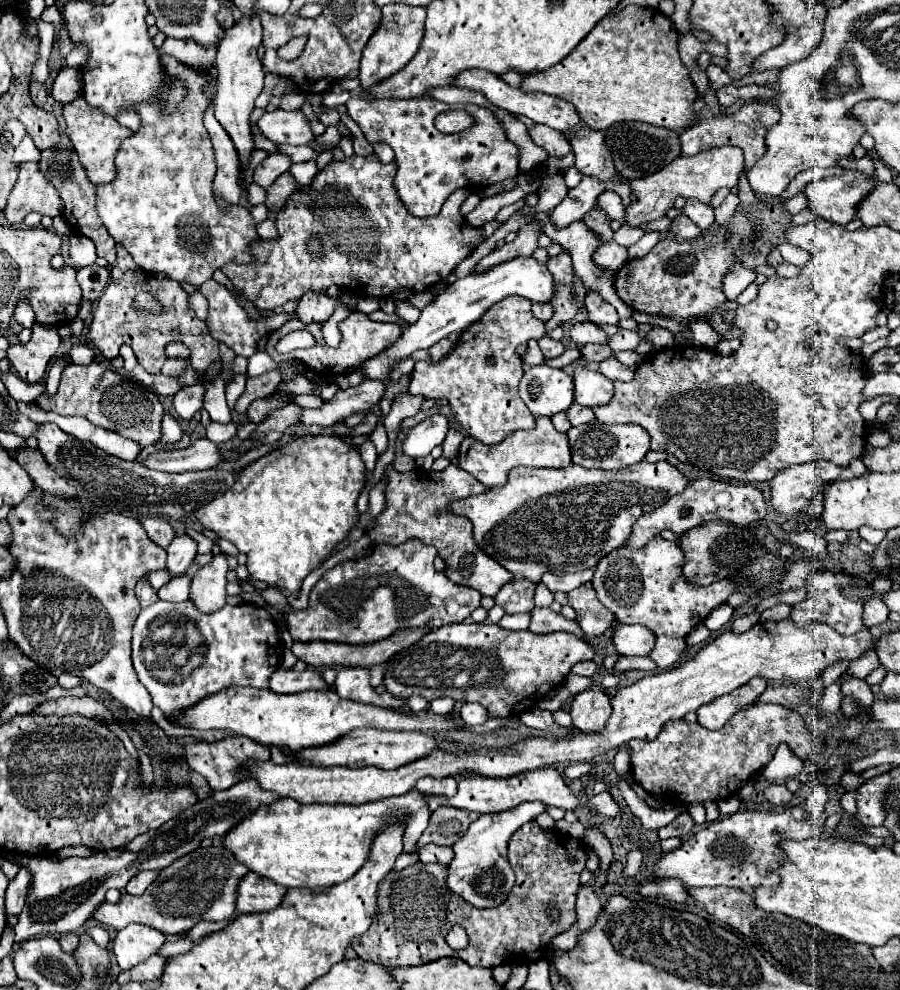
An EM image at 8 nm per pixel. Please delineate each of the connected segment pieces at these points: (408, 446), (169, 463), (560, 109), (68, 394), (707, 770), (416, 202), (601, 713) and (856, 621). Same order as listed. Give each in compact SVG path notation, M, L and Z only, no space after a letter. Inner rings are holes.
M437 412L407 432L403 452L411 458L427 456L435 446L441 446L445 442L447 430L449 430L449 418Z
M199 438L185 450L159 450L143 464L163 472L197 472L217 466L221 460L223 458L217 452L217 444L207 438Z
M471 68L469 72L461 72L461 76L457 76L457 80L453 80L455 88L467 88L473 92L481 92L491 104L495 104L497 108L503 108L511 114L519 114L519 116L527 116L531 120L535 120L537 124L547 124L559 132L567 132L569 128L577 128L577 126L585 126L585 122L577 116L577 112L573 110L571 104L557 100L553 96L541 94L541 92L523 92L519 88L511 88L509 84L505 84L499 76L493 76L493 72L485 72L485 70L475 70Z
M101 362L79 366L65 366L55 394L43 392L35 404L45 412L55 412L61 416L83 416L95 426L113 430L123 438L129 438L141 446L155 444L161 438L161 414L163 406L157 394L151 388L141 386L139 382L127 380L121 374L105 368Z
M757 704L737 712L721 730L707 730L697 722L689 724L685 718L671 720L653 742L633 740L627 748L631 776L639 786L665 804L679 806L681 802L681 806L689 806L693 802L717 802L737 796L741 786L771 762L781 742L801 760L813 760L817 750L819 754L823 752L823 746L817 746L817 736L801 714L777 704Z
M353 94L345 106L369 142L387 142L393 148L399 166L393 182L397 196L417 218L437 214L447 196L457 188L487 186L517 176L519 150L515 144L507 142L501 124L487 108L473 104L459 106L473 116L473 124L459 134L443 134L435 128L433 120L437 114L453 110L453 106L431 98L373 100Z
M585 690L571 698L573 726L581 732L597 732L611 716L611 704L605 690Z
M823 572L823 574L813 576L813 582L811 582L807 598L803 602L799 602L799 604L793 606L793 612L791 612L789 618L795 624L807 624L807 622L819 620L819 622L829 624L831 628L835 628L839 634L845 634L845 636L857 634L859 630L865 630L863 604L855 602L855 600L849 600L847 596L843 596L841 588L845 584L849 584L849 576L841 574L841 572Z

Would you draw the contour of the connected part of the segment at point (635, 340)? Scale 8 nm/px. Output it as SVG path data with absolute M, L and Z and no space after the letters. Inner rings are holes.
M622 329L617 334L613 335L613 340L609 340L609 346L615 350L615 352L621 352L625 350L634 350L641 342L649 342L649 338L640 338L636 332Z

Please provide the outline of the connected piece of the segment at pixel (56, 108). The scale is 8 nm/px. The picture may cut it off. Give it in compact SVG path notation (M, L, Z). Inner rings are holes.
M33 84L33 86L31 86L31 98L33 98L33 102L35 102L39 108L53 112L53 114L57 116L59 124L63 122L63 116L61 116L61 108L63 108L63 104L55 102L55 100L49 96L49 92L47 92L47 88L45 88L43 84Z

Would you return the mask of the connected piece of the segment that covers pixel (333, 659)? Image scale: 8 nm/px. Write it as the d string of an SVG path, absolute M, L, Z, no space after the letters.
M409 628L409 630L397 630L393 636L381 640L381 642L375 642L375 644L365 644L365 646L351 646L351 644L333 644L333 642L309 642L309 644L303 644L303 642L295 642L291 652L295 654L297 660L303 660L307 666L315 668L315 670L323 670L323 668L373 668L377 664L383 664L387 662L393 654L397 654L397 650L403 650L407 646L411 646L413 642L417 642L421 636L425 634L425 630L415 630L415 628Z

